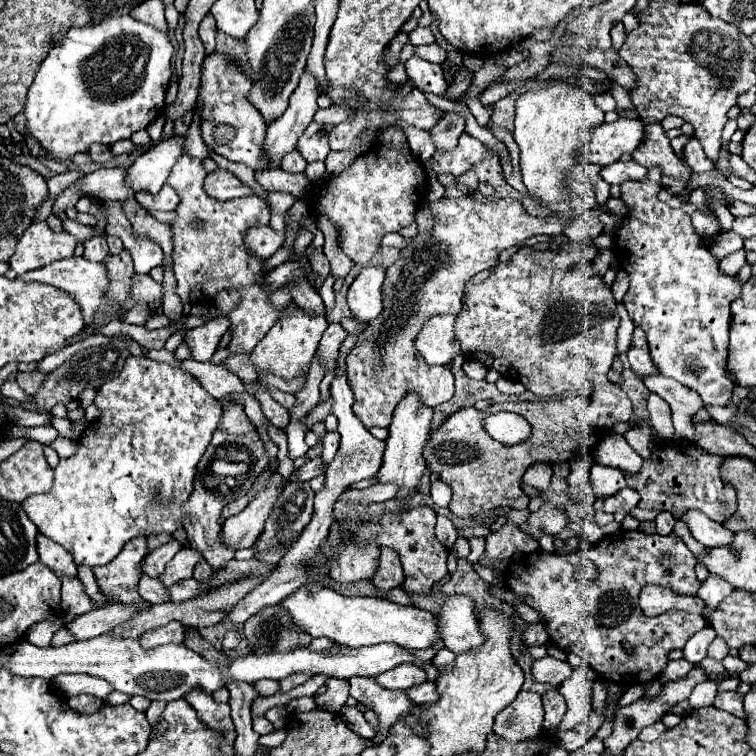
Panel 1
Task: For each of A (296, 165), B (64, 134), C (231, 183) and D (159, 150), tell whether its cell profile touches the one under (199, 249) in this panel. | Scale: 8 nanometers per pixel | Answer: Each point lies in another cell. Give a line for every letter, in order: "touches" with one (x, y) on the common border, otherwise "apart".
A: apart
B: apart
C: touches (218, 199)
D: touches (172, 167)

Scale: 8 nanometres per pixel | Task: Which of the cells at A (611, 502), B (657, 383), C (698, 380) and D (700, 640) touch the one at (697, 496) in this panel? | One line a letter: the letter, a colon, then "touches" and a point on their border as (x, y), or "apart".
A: touches (637, 493)
B: touches (680, 442)
C: apart
D: apart

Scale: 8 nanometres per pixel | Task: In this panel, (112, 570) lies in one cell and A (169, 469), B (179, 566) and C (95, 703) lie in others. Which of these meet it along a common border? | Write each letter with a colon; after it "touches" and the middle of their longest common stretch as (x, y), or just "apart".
A: touches (119, 552)
B: apart
C: apart

